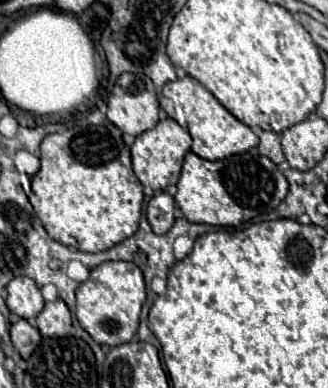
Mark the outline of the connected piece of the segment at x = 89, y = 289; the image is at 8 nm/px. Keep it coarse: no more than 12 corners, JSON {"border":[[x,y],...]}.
{"border":[[103,262],[77,288],[77,320],[107,346],[131,342],[145,302],[133,262]]}

